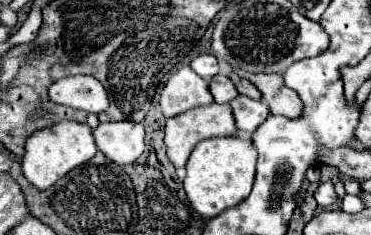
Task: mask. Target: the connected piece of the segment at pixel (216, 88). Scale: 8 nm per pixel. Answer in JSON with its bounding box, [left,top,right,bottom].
[209,73,239,103]

